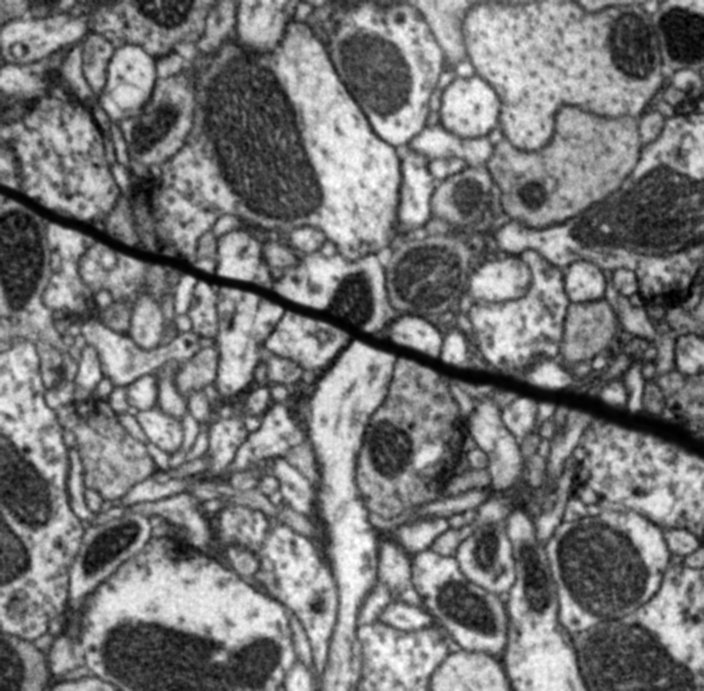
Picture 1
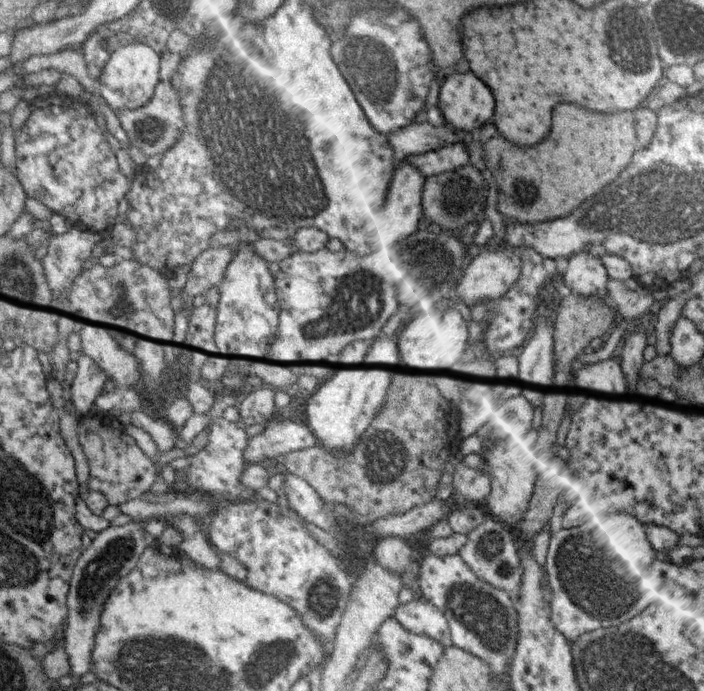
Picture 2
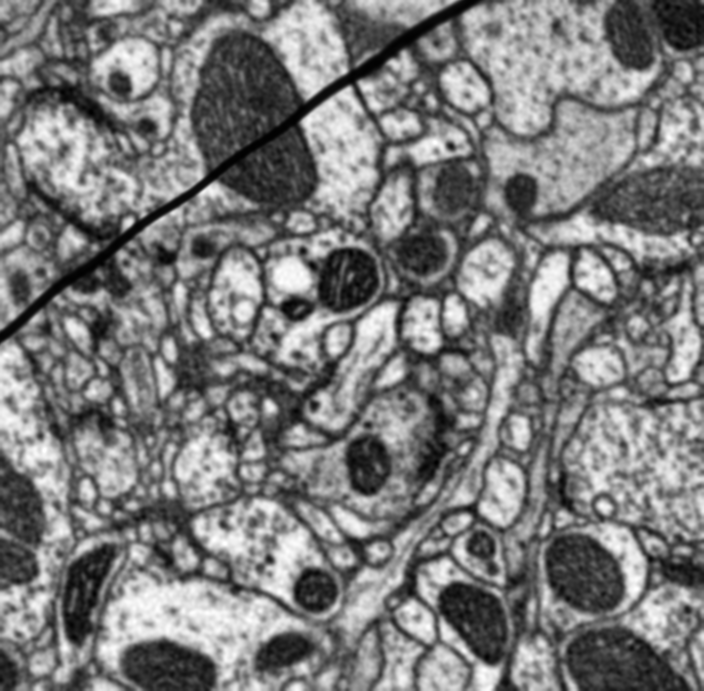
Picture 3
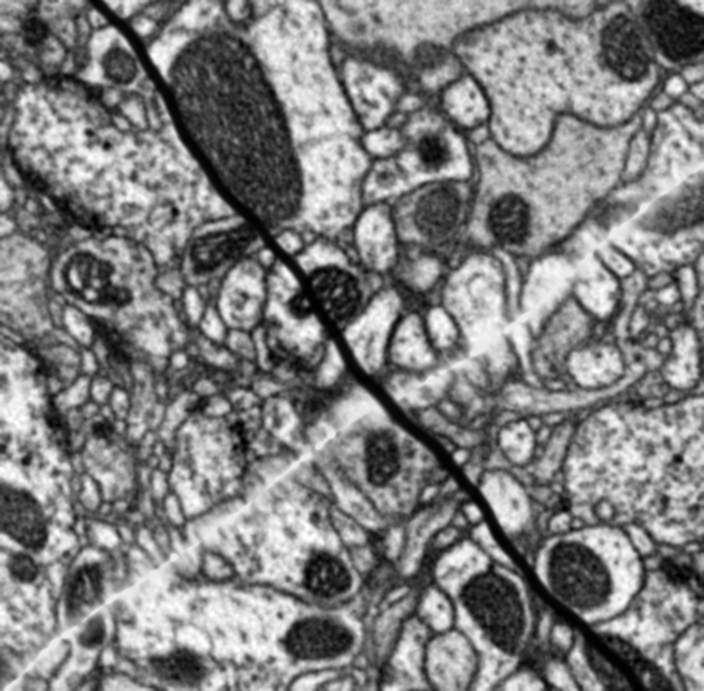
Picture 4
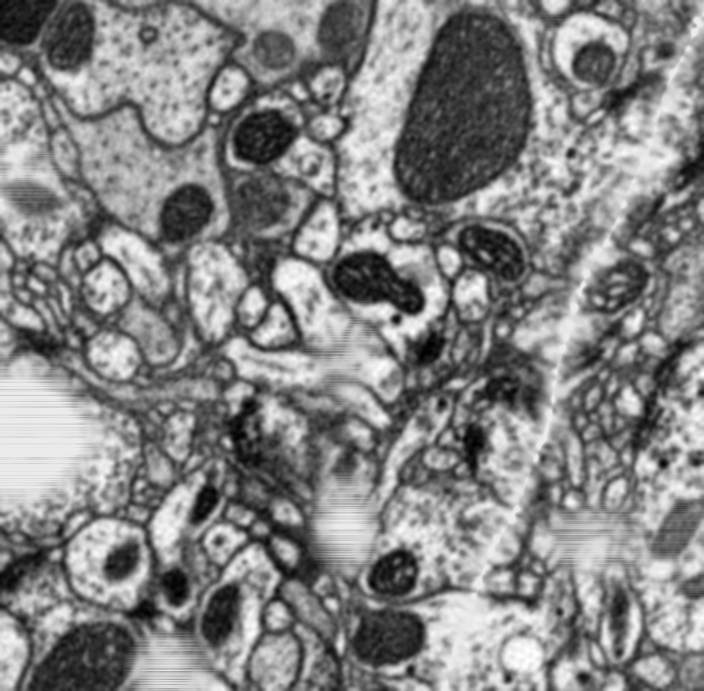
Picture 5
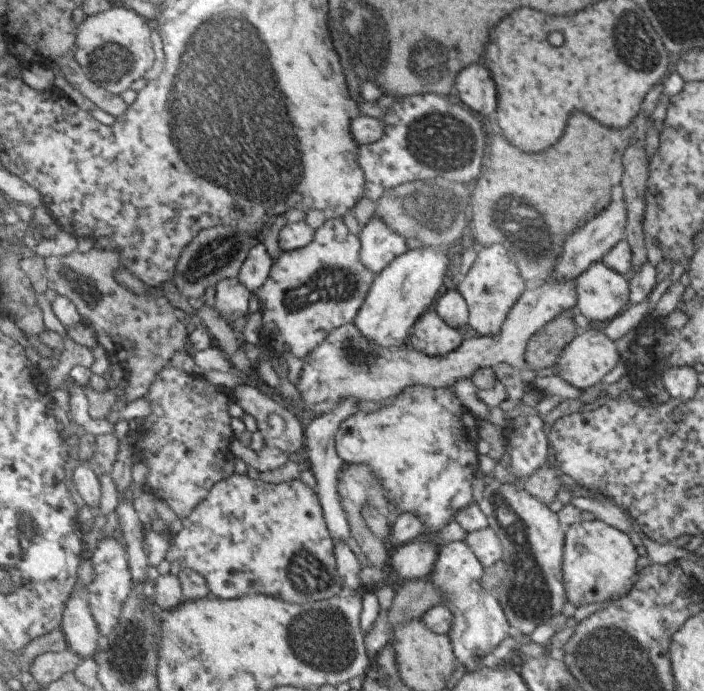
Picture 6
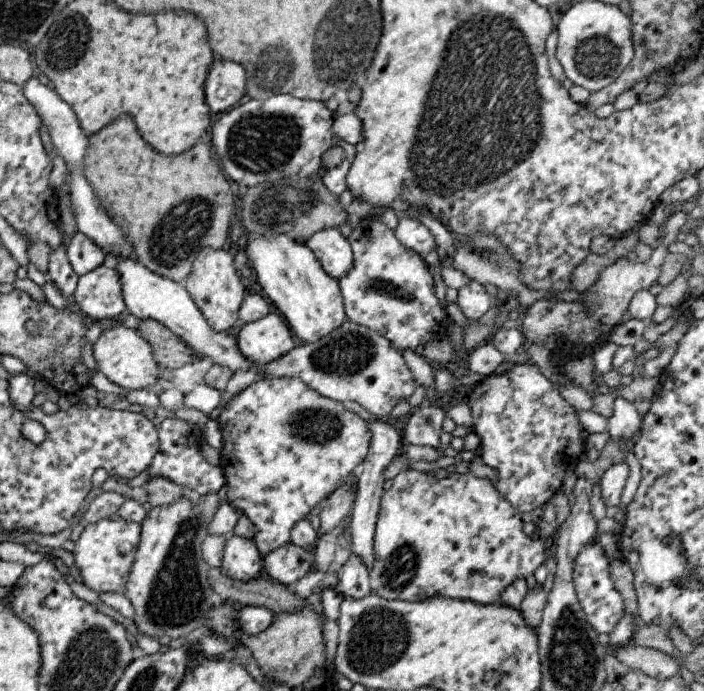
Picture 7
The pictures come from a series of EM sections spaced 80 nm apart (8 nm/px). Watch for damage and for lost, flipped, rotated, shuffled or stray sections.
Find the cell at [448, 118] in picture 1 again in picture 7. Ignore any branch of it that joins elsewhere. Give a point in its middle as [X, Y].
[225, 86]

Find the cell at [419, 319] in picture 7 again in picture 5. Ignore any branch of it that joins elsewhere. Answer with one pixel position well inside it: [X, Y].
[395, 287]

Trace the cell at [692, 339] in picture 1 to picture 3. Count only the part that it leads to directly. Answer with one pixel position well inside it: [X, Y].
[686, 342]

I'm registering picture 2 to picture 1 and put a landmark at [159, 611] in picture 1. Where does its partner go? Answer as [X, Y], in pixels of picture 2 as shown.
[163, 617]

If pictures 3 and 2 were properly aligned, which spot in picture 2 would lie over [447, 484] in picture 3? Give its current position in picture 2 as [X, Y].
[456, 480]

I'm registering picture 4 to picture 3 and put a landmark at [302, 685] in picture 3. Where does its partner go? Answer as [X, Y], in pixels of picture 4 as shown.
[313, 680]

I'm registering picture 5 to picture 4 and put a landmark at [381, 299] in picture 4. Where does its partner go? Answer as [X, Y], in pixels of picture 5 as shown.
[307, 281]

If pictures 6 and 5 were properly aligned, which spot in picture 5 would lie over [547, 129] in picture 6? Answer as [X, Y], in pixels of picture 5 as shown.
[158, 124]

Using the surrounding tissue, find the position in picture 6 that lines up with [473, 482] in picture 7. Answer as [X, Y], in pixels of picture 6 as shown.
[230, 482]

